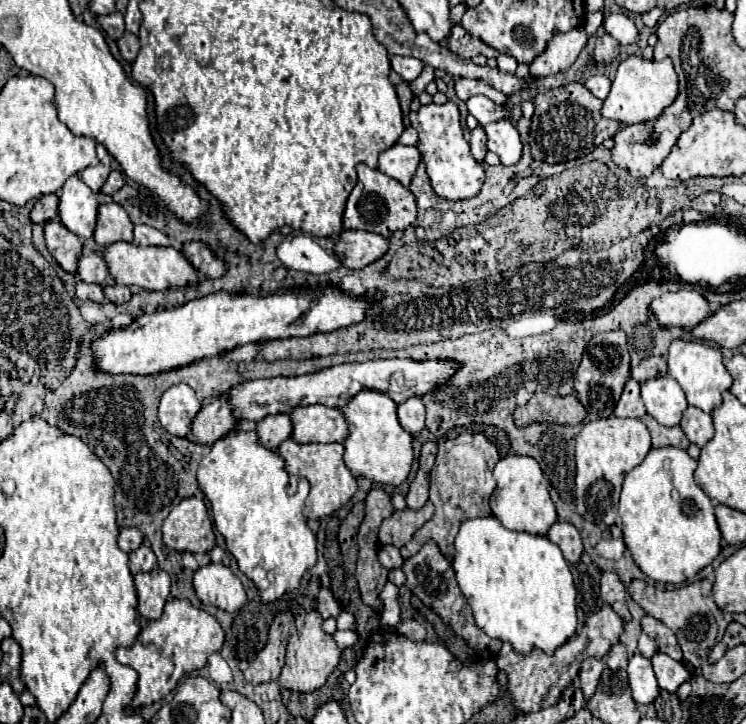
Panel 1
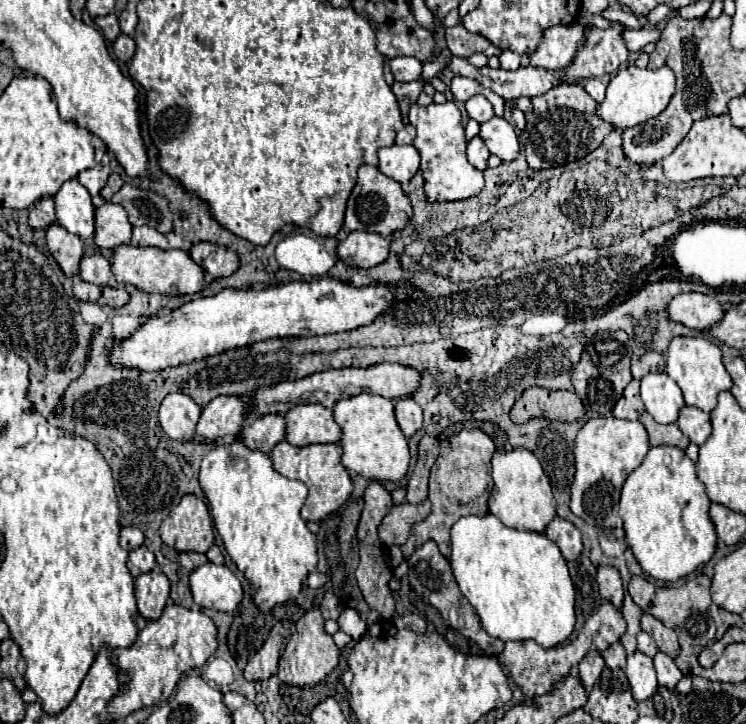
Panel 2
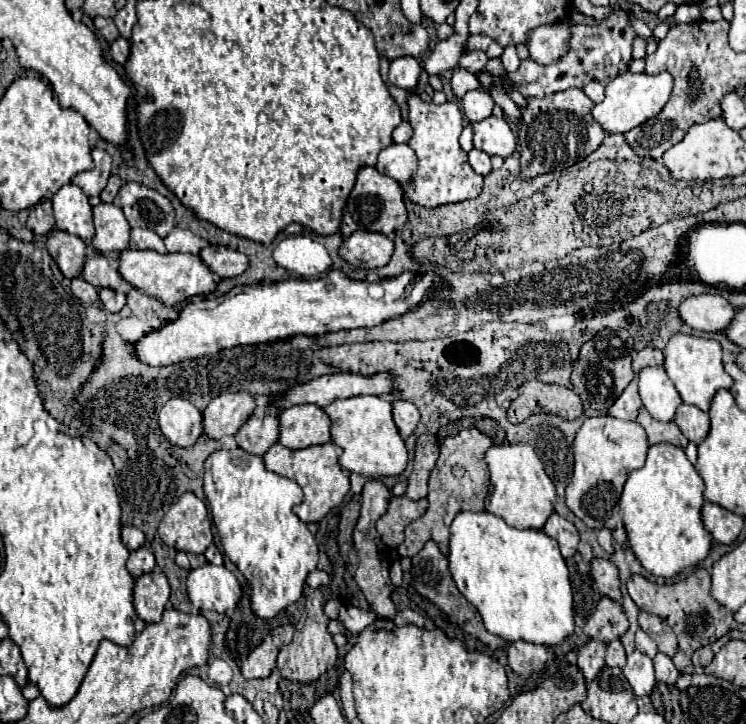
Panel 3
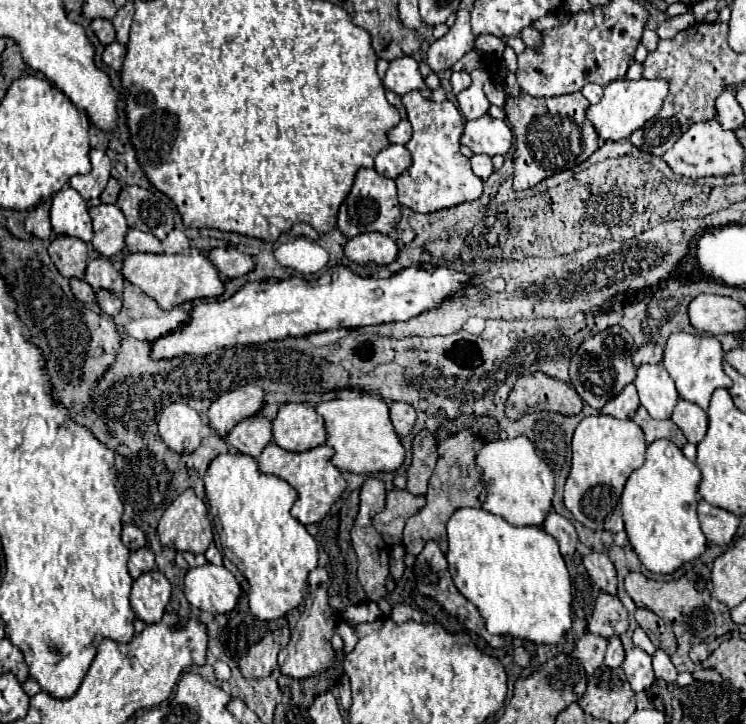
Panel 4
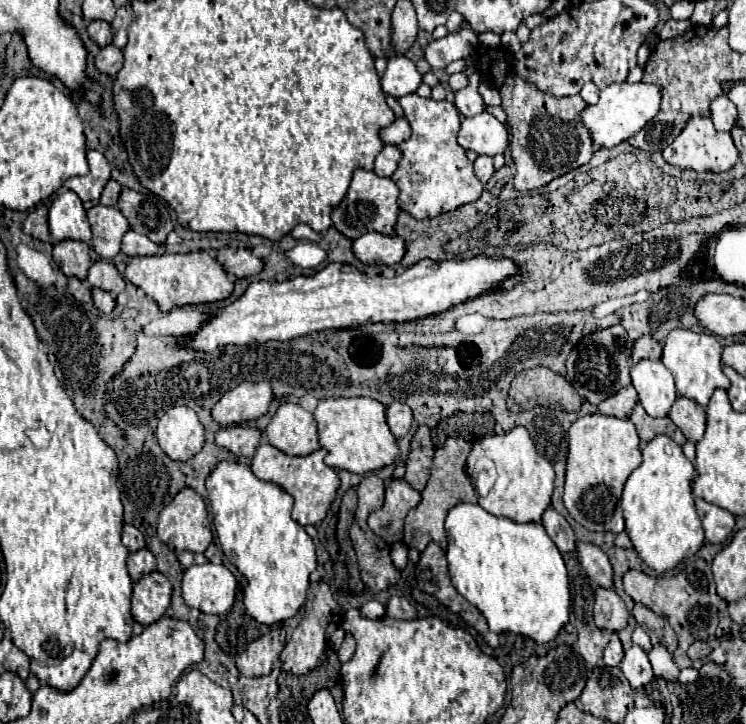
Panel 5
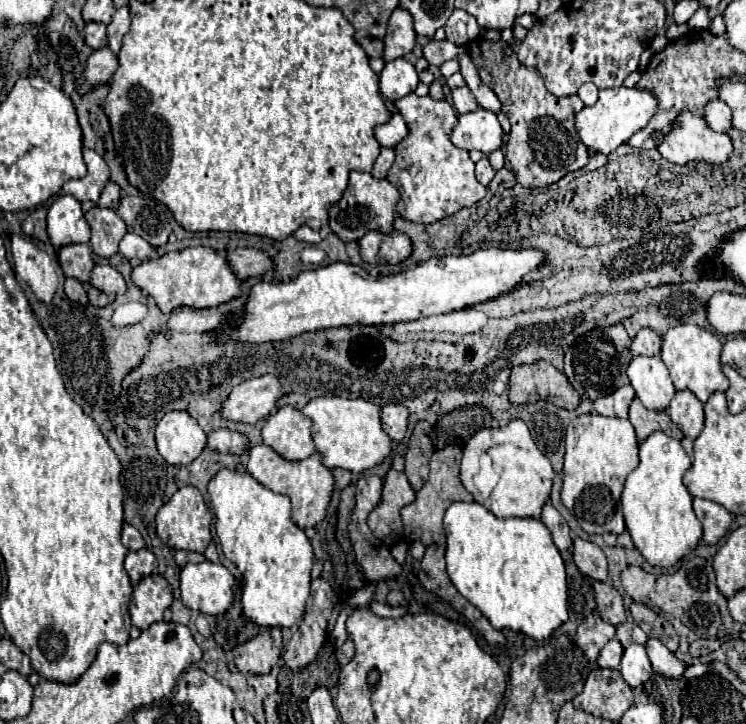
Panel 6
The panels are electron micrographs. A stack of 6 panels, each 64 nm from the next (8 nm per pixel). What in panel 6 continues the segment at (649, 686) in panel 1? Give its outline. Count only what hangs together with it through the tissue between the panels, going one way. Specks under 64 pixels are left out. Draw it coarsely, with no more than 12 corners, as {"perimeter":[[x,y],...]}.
{"perimeter":[[630,644],[620,672],[632,688],[648,682],[652,666],[646,648]]}

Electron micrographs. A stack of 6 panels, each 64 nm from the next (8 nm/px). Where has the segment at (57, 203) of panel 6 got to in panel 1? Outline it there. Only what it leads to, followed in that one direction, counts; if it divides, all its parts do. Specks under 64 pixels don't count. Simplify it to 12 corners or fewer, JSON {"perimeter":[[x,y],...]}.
{"perimeter":[[78,174],[60,190],[58,216],[76,236],[92,238],[96,192]]}

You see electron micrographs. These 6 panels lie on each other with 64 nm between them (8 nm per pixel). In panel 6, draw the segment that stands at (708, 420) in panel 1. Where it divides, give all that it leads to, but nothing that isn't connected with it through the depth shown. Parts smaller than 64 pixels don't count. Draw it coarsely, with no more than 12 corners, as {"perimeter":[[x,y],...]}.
{"perimeter":[[676,392],[668,416],[692,440],[704,430],[702,402]]}

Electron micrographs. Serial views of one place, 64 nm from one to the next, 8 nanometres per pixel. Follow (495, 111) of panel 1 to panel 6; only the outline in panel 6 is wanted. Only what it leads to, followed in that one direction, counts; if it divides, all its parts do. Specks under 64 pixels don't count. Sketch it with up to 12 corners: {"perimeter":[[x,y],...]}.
{"perimeter":[[468,86],[452,90],[460,114],[480,108]]}

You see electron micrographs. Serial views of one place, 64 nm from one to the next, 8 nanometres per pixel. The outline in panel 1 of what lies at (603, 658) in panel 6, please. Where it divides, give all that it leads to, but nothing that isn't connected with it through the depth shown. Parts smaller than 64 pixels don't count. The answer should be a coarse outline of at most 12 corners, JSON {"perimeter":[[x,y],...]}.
{"perimeter":[[614,644],[604,656],[610,670],[626,668],[628,656],[624,644]]}

